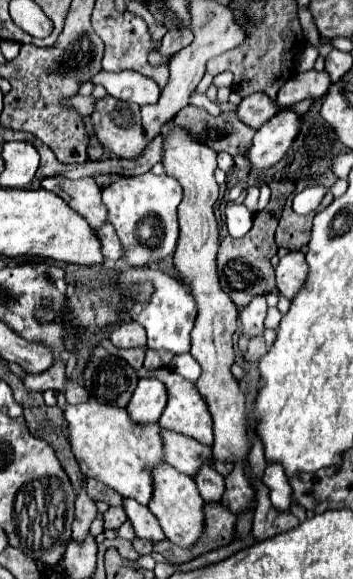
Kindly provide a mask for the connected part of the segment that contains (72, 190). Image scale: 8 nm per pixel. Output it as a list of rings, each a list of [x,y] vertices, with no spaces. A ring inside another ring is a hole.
[[[47,177],[41,181],[41,187],[61,195],[79,215],[83,215],[93,229],[103,227],[107,223],[107,207],[101,201],[101,187],[95,179],[65,179],[65,177]]]

